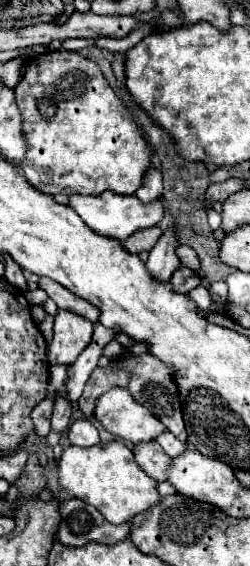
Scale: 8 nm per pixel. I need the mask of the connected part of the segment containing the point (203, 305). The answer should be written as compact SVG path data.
M203 286L193 288L187 296L189 296L201 310L207 310L207 308L211 306L211 298L209 298L209 294L207 294L207 288L203 288Z

